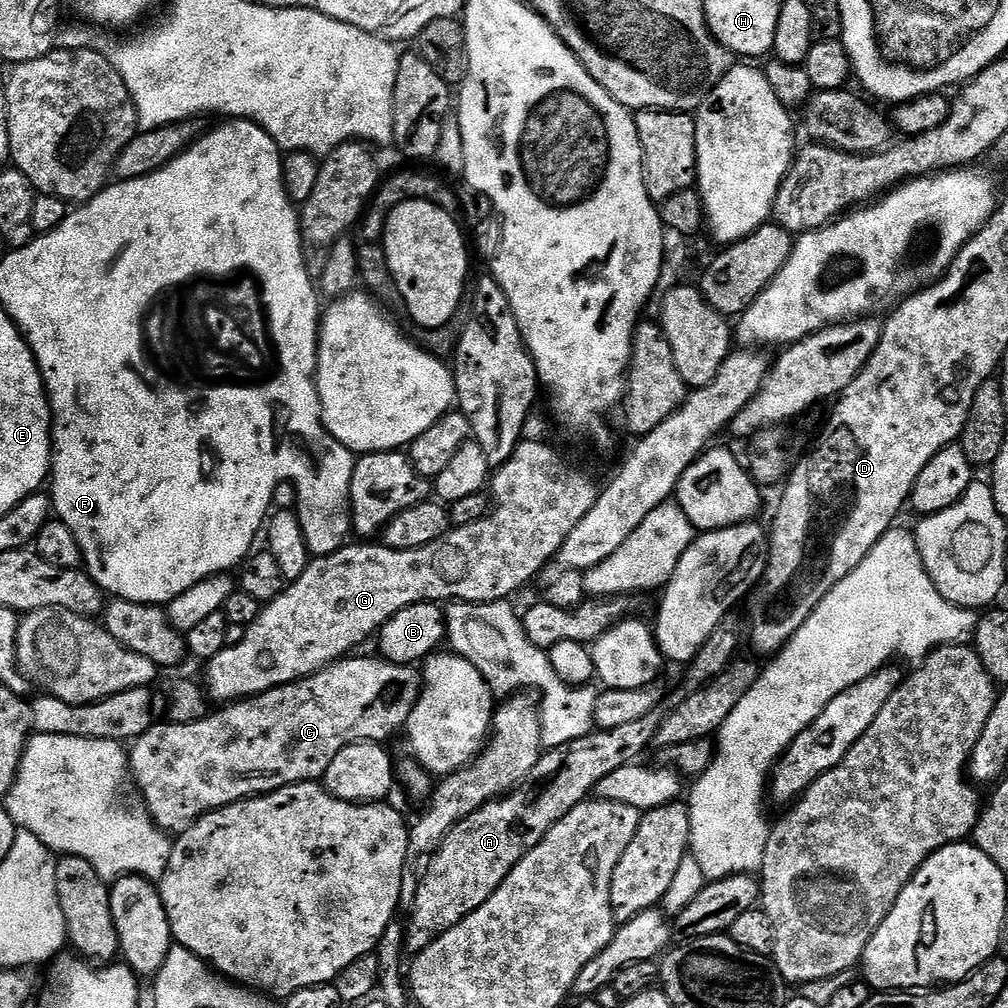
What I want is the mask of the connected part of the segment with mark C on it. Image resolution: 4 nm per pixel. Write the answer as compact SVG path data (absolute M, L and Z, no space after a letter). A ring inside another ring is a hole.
M356 654L351 658L337 660L335 664L323 668L320 672L315 672L314 675L308 676L305 680L295 680L292 684L283 684L281 688L272 688L260 696L250 696L247 700L229 703L227 706L221 707L224 708L221 712L213 711L198 722L190 722L189 724L153 723L152 728L146 730L146 734L142 734L137 740L131 741L130 776L134 784L136 780L137 786L140 787L141 794L139 793L139 795L142 797L142 803L156 824L169 834L185 832L198 818L202 818L207 812L213 812L215 808L224 808L226 805L239 800L247 800L249 796L263 796L265 792L273 792L291 784L300 784L304 780L319 781L326 774L330 762L334 762L334 758L338 758L338 754L346 746L369 742L388 742L388 739L399 728L401 731L407 725L410 714L420 697L422 676L411 664L395 664L389 660L377 658L375 655L373 655L374 657L360 655Z

